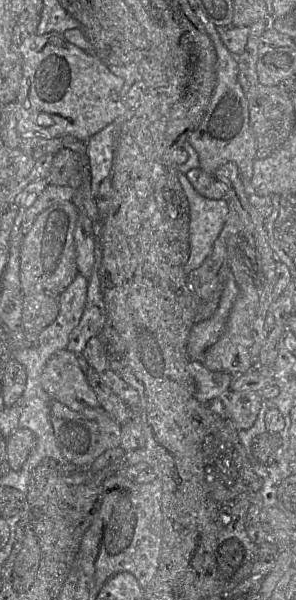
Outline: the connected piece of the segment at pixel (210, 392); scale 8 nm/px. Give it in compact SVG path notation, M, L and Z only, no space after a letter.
M191 361L187 370L195 381L195 397L204 404L209 404L226 391L231 390L231 383L236 377L225 372L211 371L198 361Z

